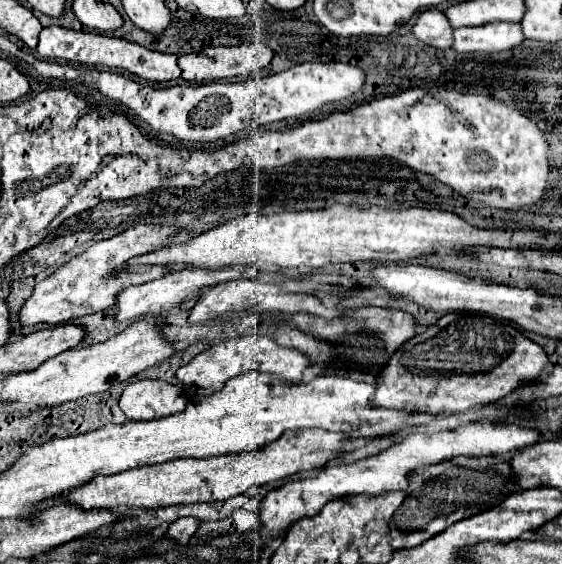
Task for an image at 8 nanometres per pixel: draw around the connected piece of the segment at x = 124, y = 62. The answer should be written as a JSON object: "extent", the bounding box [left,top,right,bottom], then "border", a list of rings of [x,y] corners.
{"extent":[38,27,180,81],"border":[[[44,27],[40,31],[40,43],[38,43],[38,53],[46,59],[62,59],[62,61],[72,61],[72,63],[86,63],[86,65],[106,65],[106,67],[116,67],[116,69],[126,69],[140,79],[146,81],[172,81],[180,77],[180,67],[176,63],[176,55],[166,55],[158,51],[150,51],[138,43],[126,41],[126,39],[116,39],[116,37],[106,37],[100,33],[84,33],[84,31],[74,31],[74,29],[64,29],[64,27]]]}

